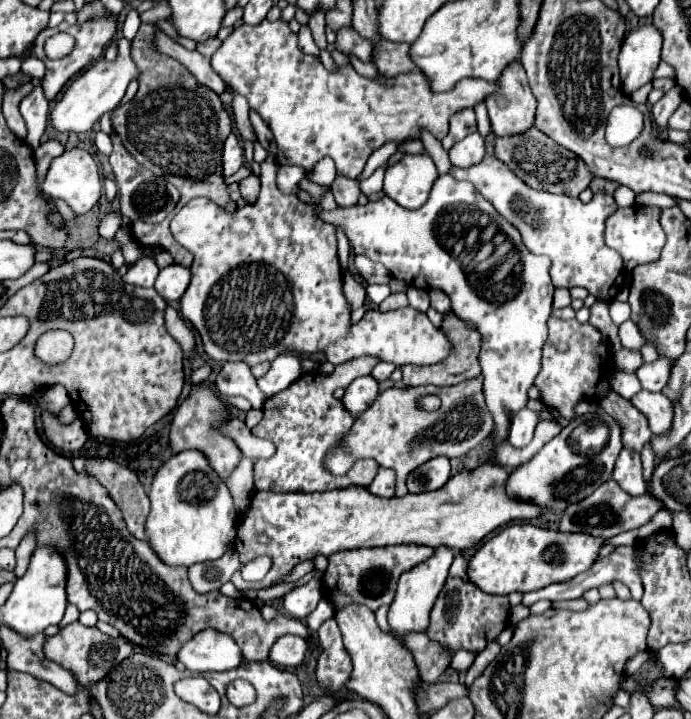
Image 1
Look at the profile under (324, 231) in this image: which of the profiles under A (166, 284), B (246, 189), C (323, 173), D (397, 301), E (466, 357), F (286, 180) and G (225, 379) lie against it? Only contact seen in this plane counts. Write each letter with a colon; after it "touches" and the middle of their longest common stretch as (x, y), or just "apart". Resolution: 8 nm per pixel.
A: touches (188, 284)
B: touches (258, 194)
C: apart
D: touches (391, 309)
E: touches (441, 359)
F: touches (279, 187)
G: touches (237, 361)

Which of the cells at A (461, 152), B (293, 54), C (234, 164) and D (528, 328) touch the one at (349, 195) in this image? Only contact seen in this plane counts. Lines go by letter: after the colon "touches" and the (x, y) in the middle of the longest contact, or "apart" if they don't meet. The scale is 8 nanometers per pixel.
A: apart
B: touches (347, 176)
C: apart
D: touches (348, 206)

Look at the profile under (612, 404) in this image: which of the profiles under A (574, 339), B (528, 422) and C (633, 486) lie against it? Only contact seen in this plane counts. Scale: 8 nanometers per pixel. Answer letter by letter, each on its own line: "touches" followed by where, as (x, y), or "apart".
A: touches (604, 394)
B: apart
C: touches (631, 450)

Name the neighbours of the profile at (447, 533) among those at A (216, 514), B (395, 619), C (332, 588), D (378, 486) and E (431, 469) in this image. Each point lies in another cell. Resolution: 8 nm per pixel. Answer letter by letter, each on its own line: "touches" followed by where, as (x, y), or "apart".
A: touches (235, 532)
B: touches (447, 546)
C: touches (383, 545)
D: touches (378, 495)
E: touches (432, 490)

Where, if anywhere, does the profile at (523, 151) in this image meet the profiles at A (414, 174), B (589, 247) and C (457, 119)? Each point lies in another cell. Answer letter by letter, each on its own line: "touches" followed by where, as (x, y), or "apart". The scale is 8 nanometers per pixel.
A: apart
B: touches (528, 184)
C: apart

